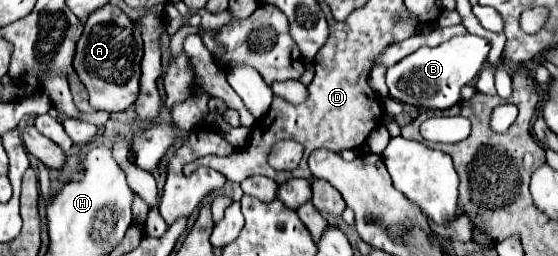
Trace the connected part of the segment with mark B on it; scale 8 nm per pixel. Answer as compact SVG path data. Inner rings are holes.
M475 34L455 36L435 48L423 46L409 58L397 62L397 66L387 68L389 96L417 108L447 110L461 100L461 88L477 78L477 74L483 68L483 62L487 60L489 50L491 50L489 40Z

